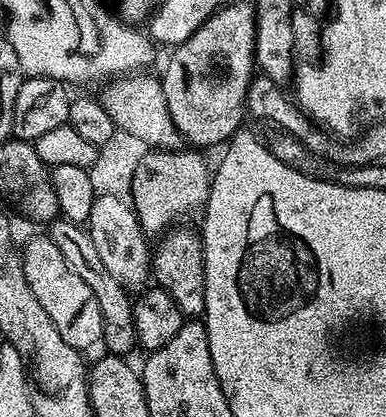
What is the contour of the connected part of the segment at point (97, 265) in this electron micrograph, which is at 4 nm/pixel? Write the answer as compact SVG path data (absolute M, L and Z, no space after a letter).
M58 218L48 225L47 234L51 242L55 242L55 247L63 253L63 259L67 261L67 266L91 286L95 298L99 298L99 310L103 310L103 348L106 353L114 356L124 357L125 352L138 347L137 335L135 334L135 322L133 321L133 300L130 293L103 266L103 261L99 259L99 254L95 251L95 242L91 242L88 231L80 224L73 224L64 218Z

